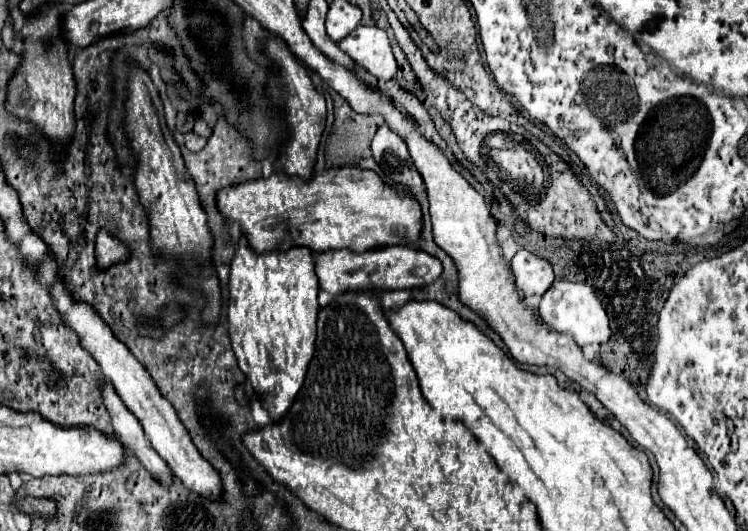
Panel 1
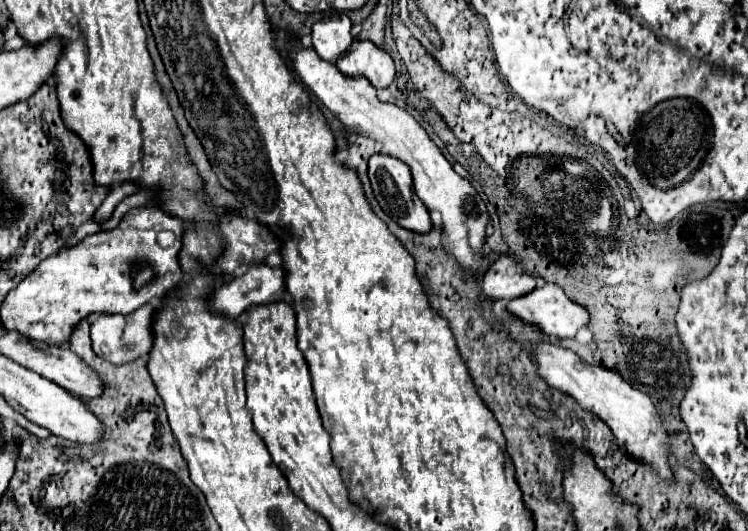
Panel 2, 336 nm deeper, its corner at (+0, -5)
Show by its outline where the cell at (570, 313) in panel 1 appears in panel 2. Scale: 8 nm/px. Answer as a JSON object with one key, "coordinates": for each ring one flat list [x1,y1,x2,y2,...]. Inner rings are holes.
{"coordinates":[[545,283,543,287,537,287,533,289,531,293,523,295,523,297,517,297,513,299,507,309,517,315,519,319,527,321,527,323,535,323,541,327,541,331,549,337,559,337,559,339,571,339,575,337,575,333,581,329,581,327,587,327,589,325,589,313,583,305,571,301,565,297,563,289,555,283]]}

